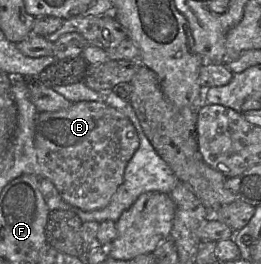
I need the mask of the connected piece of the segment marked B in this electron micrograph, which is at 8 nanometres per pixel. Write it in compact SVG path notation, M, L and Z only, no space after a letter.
M76 102L59 111L38 112L35 118L39 178L49 179L65 202L83 211L100 210L109 204L139 145L130 119L105 102Z

